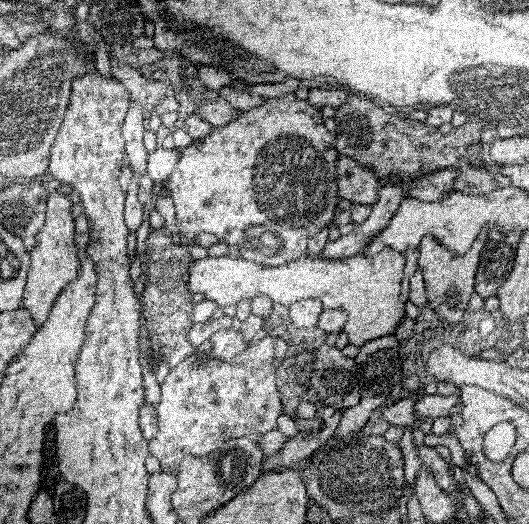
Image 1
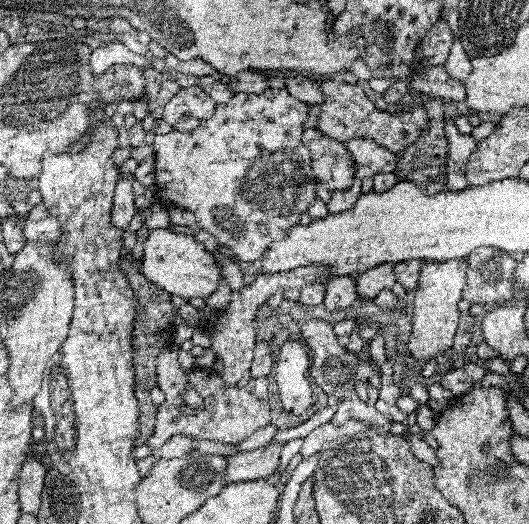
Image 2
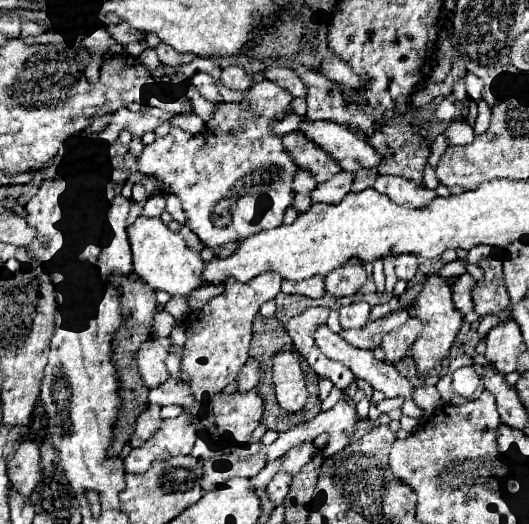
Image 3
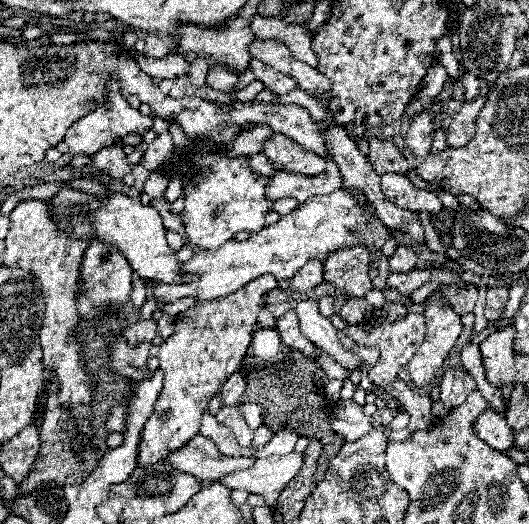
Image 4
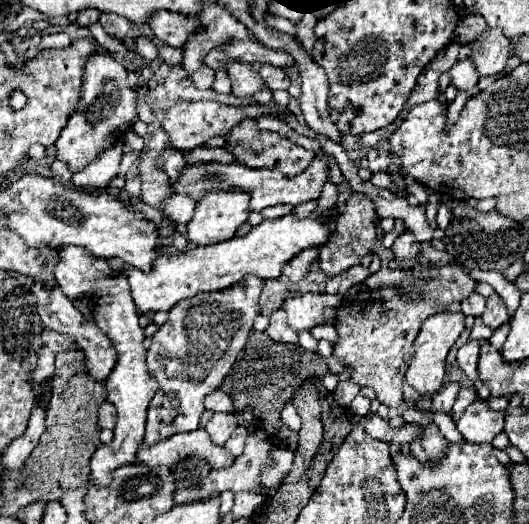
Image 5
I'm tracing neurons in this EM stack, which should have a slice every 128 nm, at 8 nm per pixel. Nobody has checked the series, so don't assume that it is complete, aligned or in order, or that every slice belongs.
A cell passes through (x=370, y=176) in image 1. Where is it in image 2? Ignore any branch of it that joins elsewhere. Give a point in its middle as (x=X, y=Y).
(x=332, y=162)

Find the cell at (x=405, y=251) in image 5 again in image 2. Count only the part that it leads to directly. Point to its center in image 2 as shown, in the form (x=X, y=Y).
(x=408, y=272)

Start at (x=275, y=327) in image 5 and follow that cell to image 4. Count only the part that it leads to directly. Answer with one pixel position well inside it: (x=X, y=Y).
(x=290, y=328)

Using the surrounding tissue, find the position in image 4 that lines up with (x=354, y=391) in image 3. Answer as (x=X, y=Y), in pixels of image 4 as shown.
(x=354, y=391)

